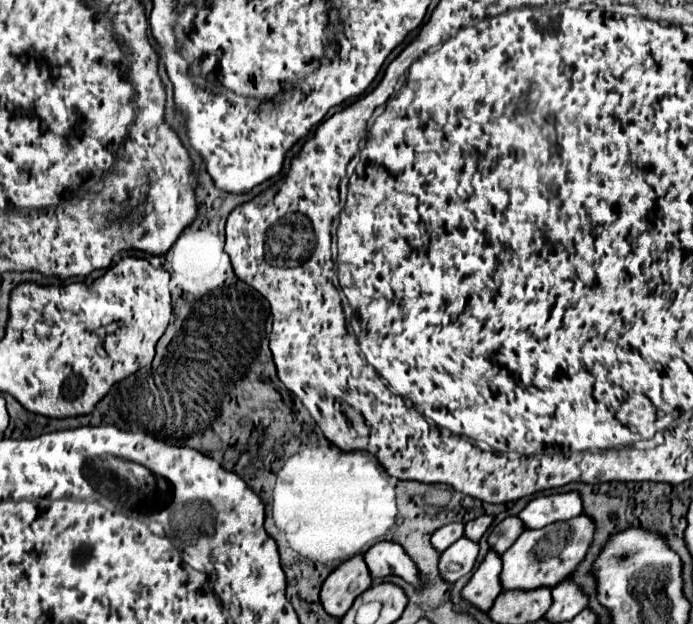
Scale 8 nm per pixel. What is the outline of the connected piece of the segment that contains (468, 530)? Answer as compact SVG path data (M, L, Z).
M479 516L479 518L471 520L471 522L465 524L465 532L463 532L463 536L469 538L469 540L475 540L475 542L477 542L477 540L485 534L485 530L491 526L491 522L493 522L493 516Z

